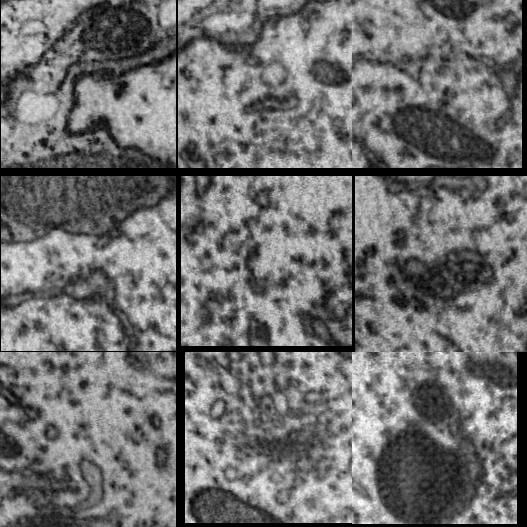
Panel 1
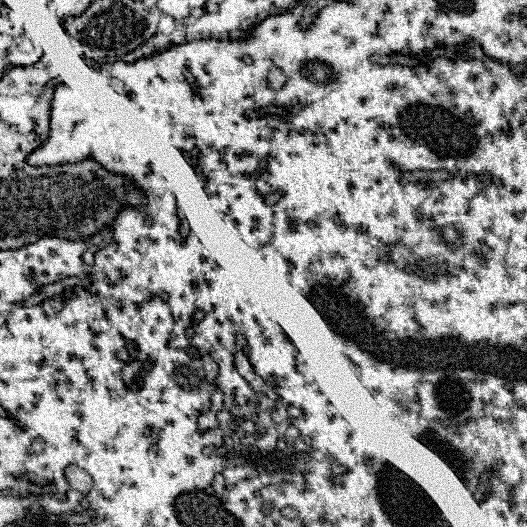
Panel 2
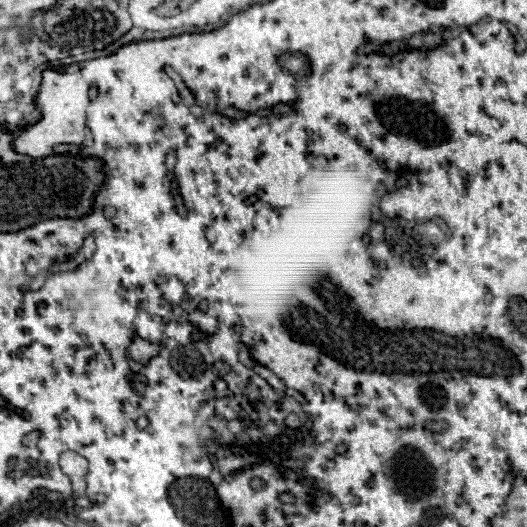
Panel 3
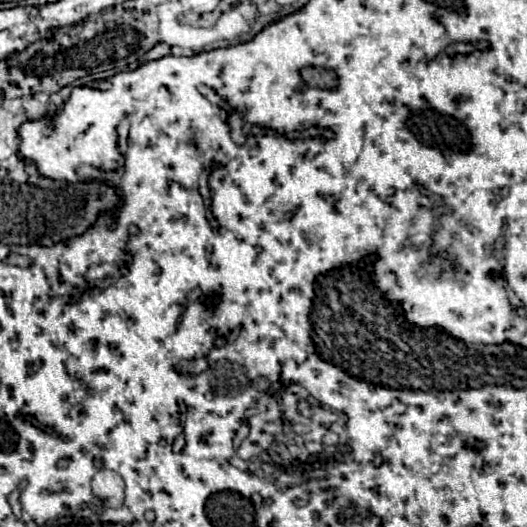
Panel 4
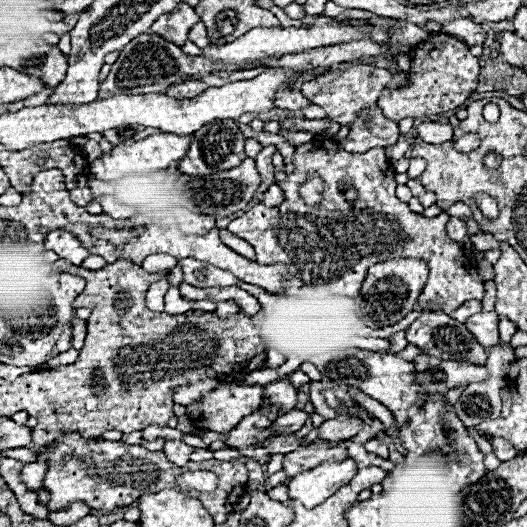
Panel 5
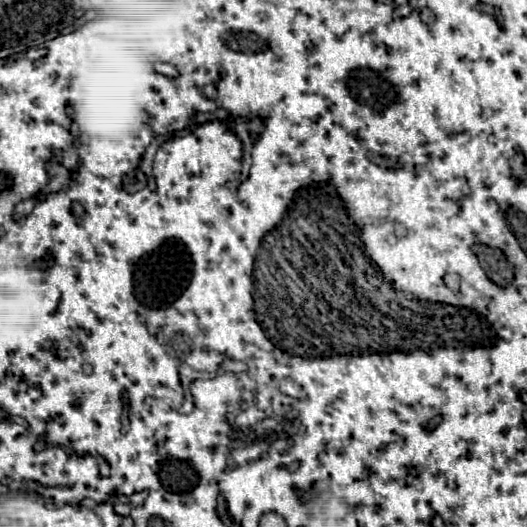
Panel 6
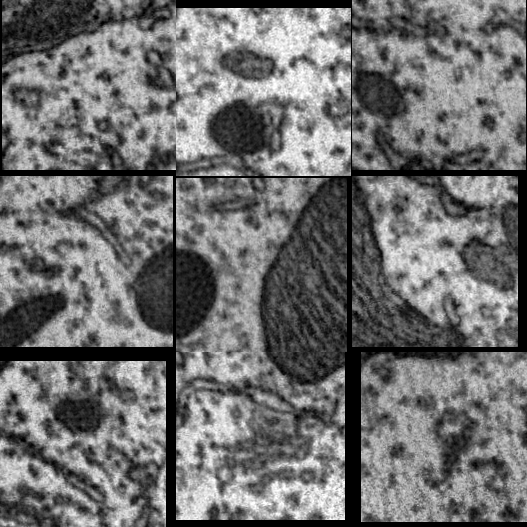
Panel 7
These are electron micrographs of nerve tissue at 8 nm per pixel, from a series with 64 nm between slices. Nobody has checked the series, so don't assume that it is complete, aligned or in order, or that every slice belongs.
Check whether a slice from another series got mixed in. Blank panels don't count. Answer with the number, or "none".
5

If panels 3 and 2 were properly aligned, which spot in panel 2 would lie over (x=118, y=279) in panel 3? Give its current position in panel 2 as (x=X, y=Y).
(x=116, y=293)

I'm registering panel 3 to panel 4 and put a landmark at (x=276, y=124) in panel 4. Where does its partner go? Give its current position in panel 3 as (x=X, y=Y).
(x=241, y=107)

